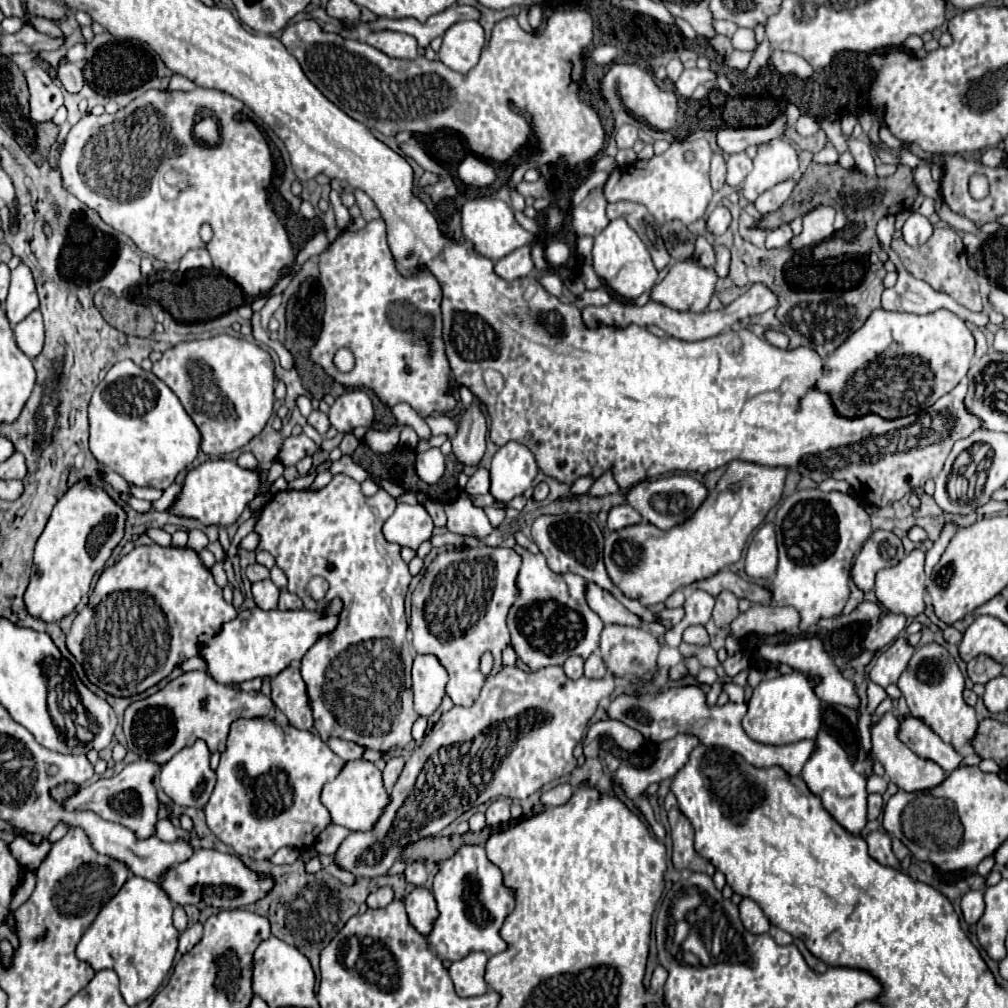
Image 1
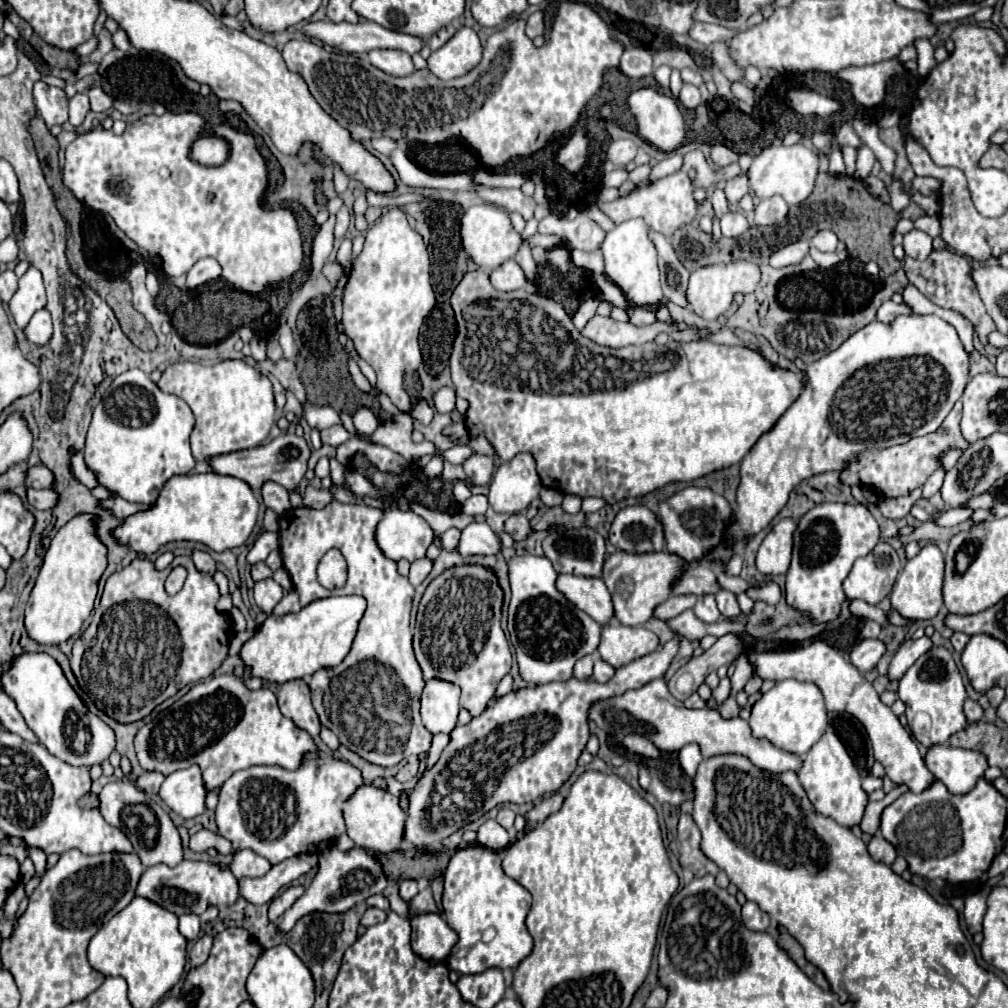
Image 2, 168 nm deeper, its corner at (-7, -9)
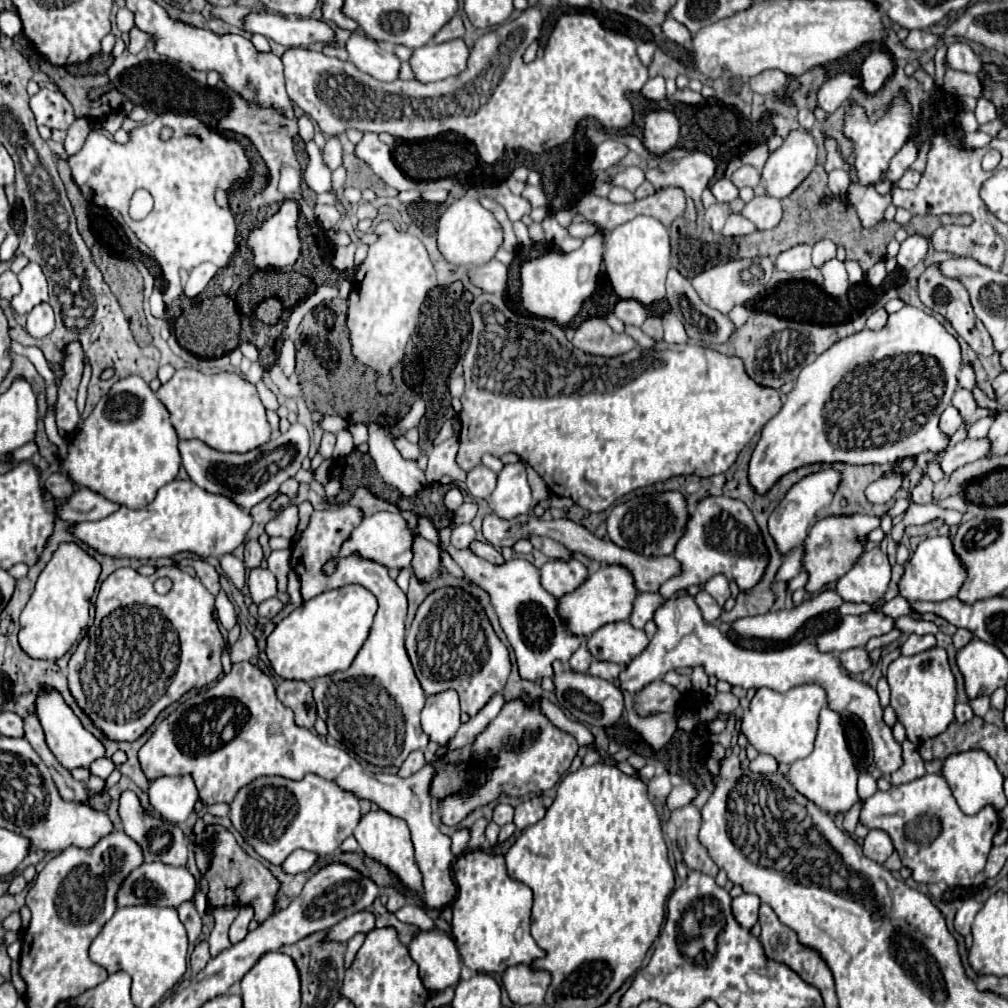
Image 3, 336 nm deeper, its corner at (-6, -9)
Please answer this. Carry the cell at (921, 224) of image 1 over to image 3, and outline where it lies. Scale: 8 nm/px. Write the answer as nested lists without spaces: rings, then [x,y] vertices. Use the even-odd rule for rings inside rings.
[[[909,236],[897,254],[897,264],[905,270],[913,268],[917,262],[921,262],[927,254],[927,240],[923,236]]]

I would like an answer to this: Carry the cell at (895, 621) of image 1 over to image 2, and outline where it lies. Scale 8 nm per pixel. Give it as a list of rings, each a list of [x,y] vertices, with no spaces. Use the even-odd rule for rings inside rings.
[[[870,638],[870,640],[862,640],[850,650],[850,662],[864,674],[876,668],[878,660],[884,654],[886,654],[886,642],[882,642],[880,638]]]

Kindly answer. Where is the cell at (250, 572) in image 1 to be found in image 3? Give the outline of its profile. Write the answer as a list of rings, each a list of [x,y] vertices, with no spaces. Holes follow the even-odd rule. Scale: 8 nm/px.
[[[251,538],[245,542],[245,566],[247,568],[257,568],[263,560],[263,550],[257,538]]]

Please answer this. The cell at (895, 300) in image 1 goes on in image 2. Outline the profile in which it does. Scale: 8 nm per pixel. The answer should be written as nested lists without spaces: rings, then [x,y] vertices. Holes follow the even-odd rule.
[[[888,300],[888,302],[884,302],[884,304],[880,306],[880,310],[878,310],[878,320],[882,320],[882,322],[890,324],[890,322],[892,322],[896,316],[900,316],[900,314],[910,316],[910,314],[912,314],[912,308],[910,308],[906,302],[896,304],[896,302]]]

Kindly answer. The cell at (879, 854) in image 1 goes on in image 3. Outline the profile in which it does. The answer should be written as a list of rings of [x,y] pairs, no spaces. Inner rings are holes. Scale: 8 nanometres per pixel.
[[[869,830],[869,834],[863,840],[863,854],[875,860],[877,864],[883,864],[893,850],[895,848],[891,844],[891,838],[883,830]]]

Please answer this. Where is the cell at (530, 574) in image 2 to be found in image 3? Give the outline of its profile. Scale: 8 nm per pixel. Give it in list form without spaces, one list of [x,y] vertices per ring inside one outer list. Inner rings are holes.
[[[441,528],[439,530],[441,550],[447,552],[457,562],[457,566],[467,574],[467,578],[471,582],[475,582],[479,588],[483,588],[489,594],[495,614],[499,618],[499,624],[501,624],[509,644],[515,650],[521,678],[531,680],[531,682],[535,682],[539,678],[551,678],[553,660],[567,662],[585,638],[573,636],[567,630],[567,626],[559,620],[559,616],[555,612],[557,600],[541,586],[539,570],[523,558],[513,558],[501,566],[489,564],[487,560],[475,556],[471,552],[471,548],[465,548],[465,550],[453,548],[449,538],[451,538],[451,528]]]

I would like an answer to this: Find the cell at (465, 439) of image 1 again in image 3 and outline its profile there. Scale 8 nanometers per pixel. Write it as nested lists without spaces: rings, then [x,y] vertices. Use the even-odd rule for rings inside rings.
[[[477,466],[467,474],[467,490],[473,498],[485,498],[495,490],[497,474],[485,466]]]

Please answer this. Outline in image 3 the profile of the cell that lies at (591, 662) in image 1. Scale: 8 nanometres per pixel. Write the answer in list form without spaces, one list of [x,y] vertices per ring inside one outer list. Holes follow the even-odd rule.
[[[593,660],[591,662],[591,668],[589,668],[589,674],[591,676],[599,676],[599,678],[609,680],[609,682],[615,682],[619,678],[619,672],[621,672],[621,666],[619,664],[601,662],[601,660]]]

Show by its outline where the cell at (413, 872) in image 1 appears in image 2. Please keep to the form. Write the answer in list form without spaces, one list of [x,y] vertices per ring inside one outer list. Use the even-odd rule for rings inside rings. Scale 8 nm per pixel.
[[[402,880],[400,882],[400,898],[410,902],[418,894],[418,884],[414,880]]]

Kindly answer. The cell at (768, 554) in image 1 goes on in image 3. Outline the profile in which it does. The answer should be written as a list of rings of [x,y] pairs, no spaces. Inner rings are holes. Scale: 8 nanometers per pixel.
[[[827,468],[827,470],[815,472],[815,474],[803,476],[803,480],[799,480],[797,484],[793,484],[787,490],[785,498],[781,500],[781,504],[773,510],[773,514],[769,518],[769,532],[771,532],[773,540],[777,542],[781,554],[789,554],[795,546],[803,544],[803,538],[807,536],[807,530],[815,522],[817,512],[823,506],[831,504],[835,492],[839,488],[839,484],[841,484],[841,472],[835,470],[835,468]]]

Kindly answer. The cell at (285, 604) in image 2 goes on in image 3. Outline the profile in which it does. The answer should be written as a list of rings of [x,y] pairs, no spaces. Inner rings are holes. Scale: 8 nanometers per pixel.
[[[271,598],[271,600],[261,602],[257,608],[259,608],[259,616],[273,620],[273,618],[283,610],[283,604],[281,604],[277,598]]]

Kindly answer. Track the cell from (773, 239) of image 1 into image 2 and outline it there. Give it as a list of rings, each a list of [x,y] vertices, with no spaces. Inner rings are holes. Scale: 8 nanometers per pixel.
[[[798,240],[798,242],[792,242],[792,244],[776,250],[770,256],[770,266],[772,268],[784,268],[784,266],[798,264],[808,254],[808,246],[810,246],[808,240]]]

